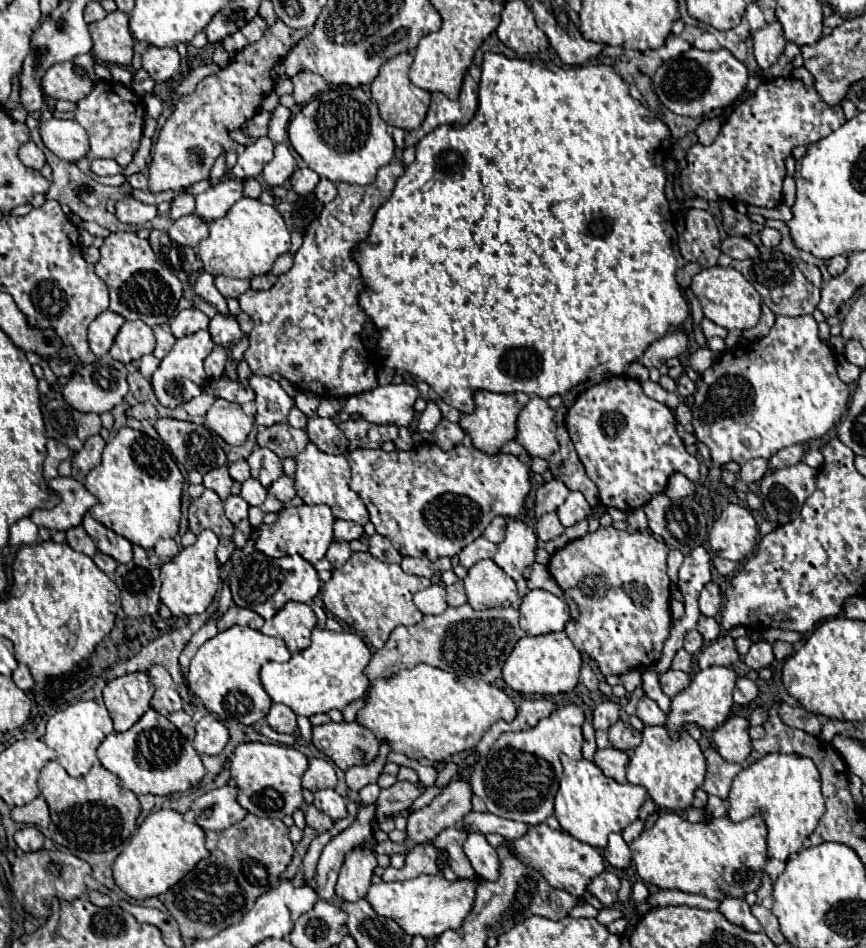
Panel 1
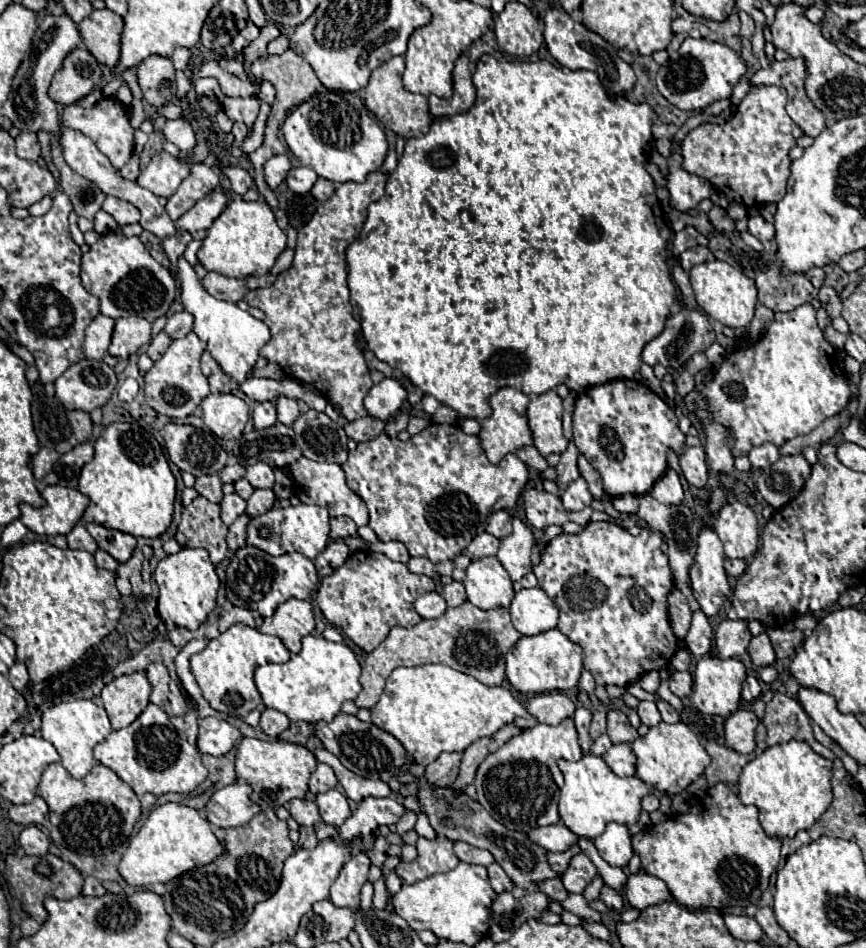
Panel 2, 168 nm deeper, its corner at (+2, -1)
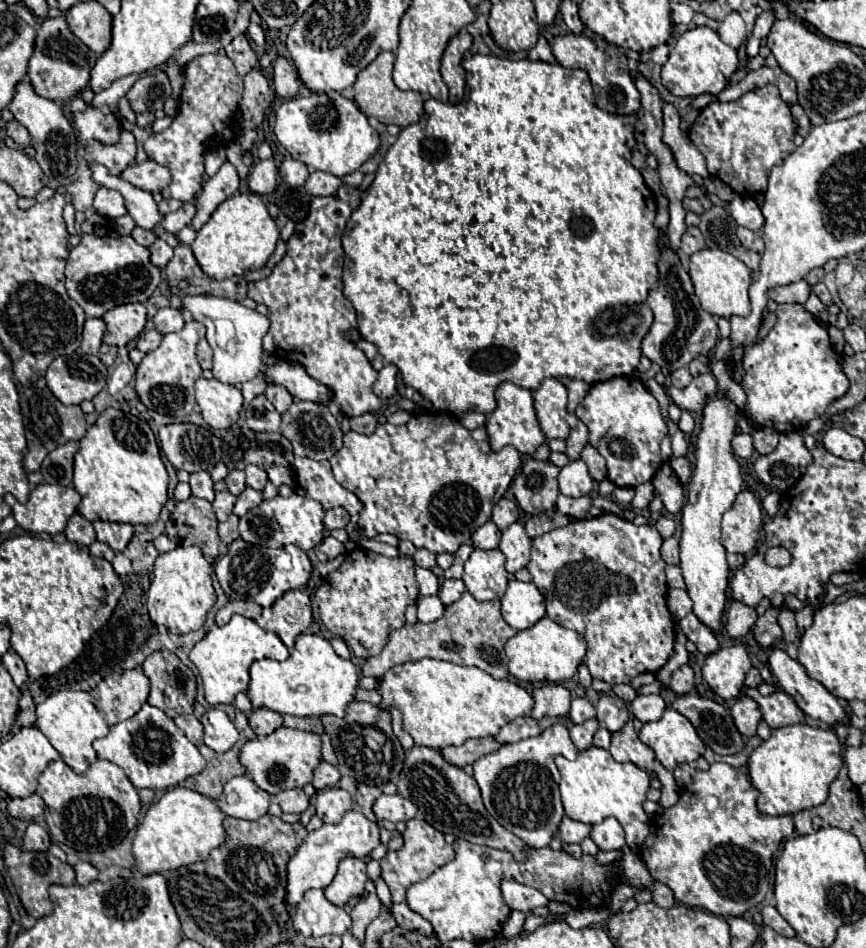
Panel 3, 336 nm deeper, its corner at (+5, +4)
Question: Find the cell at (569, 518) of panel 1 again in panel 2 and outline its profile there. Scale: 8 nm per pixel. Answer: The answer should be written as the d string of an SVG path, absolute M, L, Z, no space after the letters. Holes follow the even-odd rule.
M582 478L570 482L561 499L566 510L582 510L584 506L590 506L594 500L586 486L586 480L582 480Z

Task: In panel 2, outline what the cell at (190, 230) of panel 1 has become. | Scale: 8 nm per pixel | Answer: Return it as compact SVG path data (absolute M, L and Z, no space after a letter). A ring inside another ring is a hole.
M176 232L174 236L170 236L170 238L164 238L162 240L162 246L164 246L164 252L166 252L166 256L170 258L170 262L172 264L176 264L176 260L184 254L184 250L186 250L186 244L192 240L192 234L188 234L188 232Z

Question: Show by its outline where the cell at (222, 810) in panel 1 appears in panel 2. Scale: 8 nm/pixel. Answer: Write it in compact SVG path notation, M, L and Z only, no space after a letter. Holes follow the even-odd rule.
M242 780L214 792L204 808L206 818L220 828L242 826L250 822L258 812L258 804L250 800L250 786Z

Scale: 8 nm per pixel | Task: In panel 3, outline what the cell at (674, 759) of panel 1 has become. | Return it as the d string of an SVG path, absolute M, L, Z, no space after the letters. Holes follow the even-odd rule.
M671 707L665 709L659 721L645 723L639 731L639 739L655 751L655 759L669 771L705 753L705 743L699 739L695 727Z

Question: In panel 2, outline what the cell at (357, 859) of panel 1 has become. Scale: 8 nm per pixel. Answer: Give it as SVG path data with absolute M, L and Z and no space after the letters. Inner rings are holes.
M364 852L352 856L340 870L336 882L330 890L330 902L334 906L344 906L356 910L360 906L360 888L368 880L370 860Z

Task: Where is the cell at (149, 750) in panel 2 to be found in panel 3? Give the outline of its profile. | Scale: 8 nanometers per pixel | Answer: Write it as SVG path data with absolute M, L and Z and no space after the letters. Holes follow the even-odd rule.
M145 703L131 719L121 721L109 729L109 735L93 743L97 755L119 765L129 781L137 789L167 789L175 787L191 775L197 775L205 767L205 759L199 749L185 737L185 733L173 723L161 709Z

